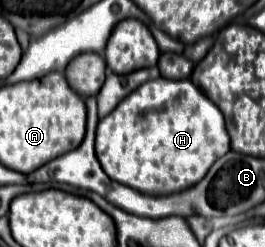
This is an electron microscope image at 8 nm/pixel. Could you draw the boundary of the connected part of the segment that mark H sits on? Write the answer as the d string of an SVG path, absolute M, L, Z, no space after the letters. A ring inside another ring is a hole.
M152 79L132 91L110 115L100 119L96 131L96 157L106 171L106 175L122 185L128 185L146 195L168 195L178 193L196 185L212 167L212 163L230 151L230 137L224 127L224 117L220 109L192 85L190 79L172 81L172 79ZM212 119L212 125L206 131L206 121Z

